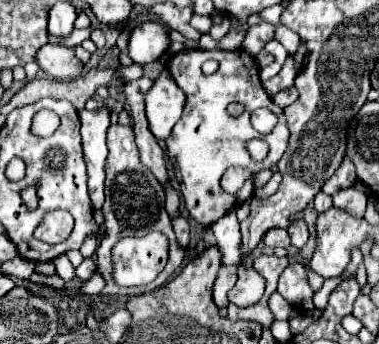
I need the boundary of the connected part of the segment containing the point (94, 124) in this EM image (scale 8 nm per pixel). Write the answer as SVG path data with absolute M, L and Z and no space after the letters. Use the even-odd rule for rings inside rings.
M104 106L100 110L82 110L82 146L84 160L88 164L88 188L94 208L102 208L104 204L104 164L108 156L106 146L106 130L110 126L110 110Z

